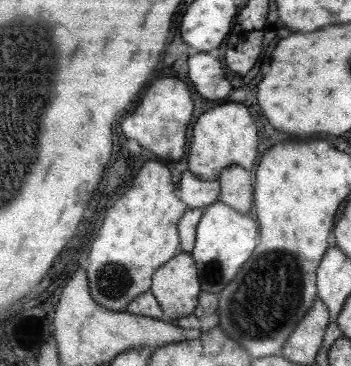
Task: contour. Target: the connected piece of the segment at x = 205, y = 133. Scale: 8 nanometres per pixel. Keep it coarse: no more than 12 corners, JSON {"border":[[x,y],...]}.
{"border":[[241,103],[203,113],[187,169],[213,181],[253,169],[257,125]]}

